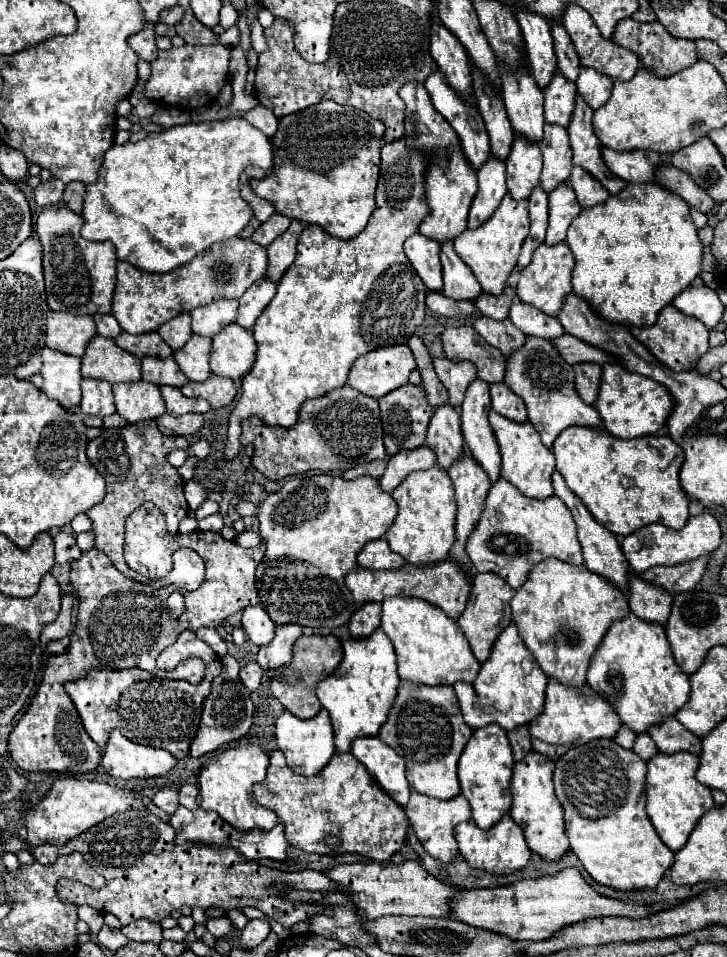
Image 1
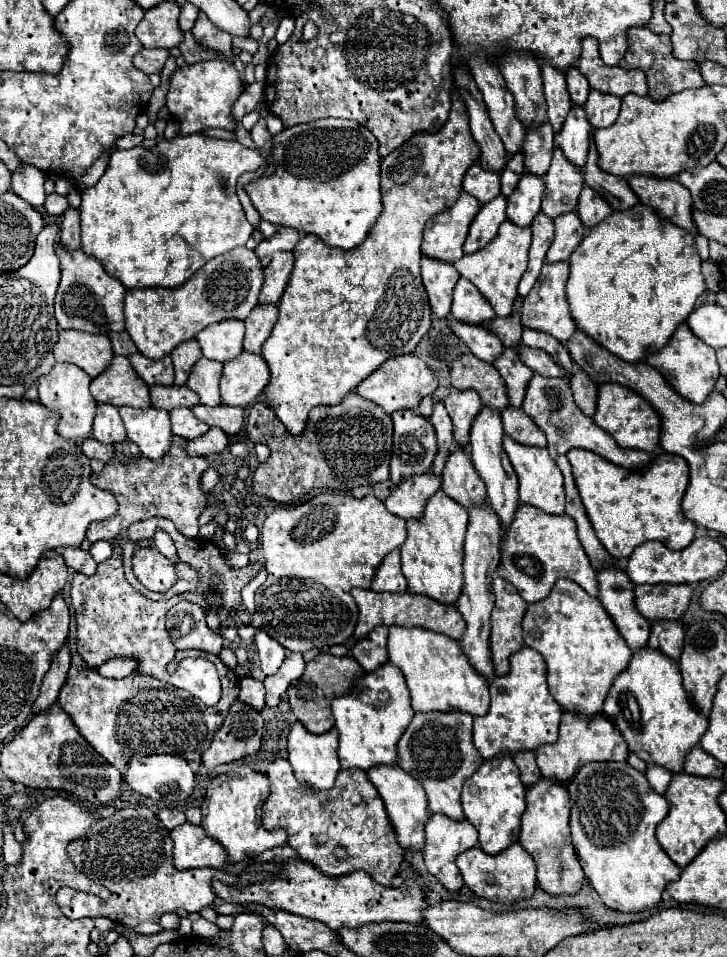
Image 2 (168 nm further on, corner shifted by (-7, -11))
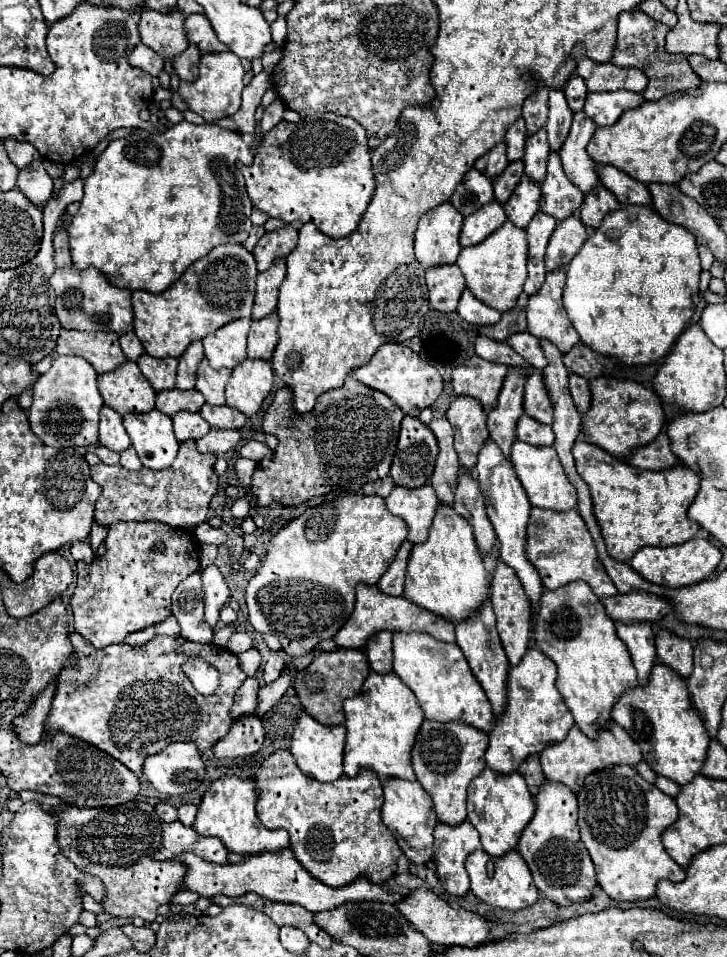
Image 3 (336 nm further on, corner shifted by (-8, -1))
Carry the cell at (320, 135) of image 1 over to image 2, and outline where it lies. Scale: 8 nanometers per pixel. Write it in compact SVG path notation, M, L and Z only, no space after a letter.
M322 118L306 124L284 128L272 136L274 172L268 178L252 180L244 186L260 216L276 226L290 226L304 234L316 234L328 246L352 250L358 246L382 212L380 200L380 156L374 134L356 120Z

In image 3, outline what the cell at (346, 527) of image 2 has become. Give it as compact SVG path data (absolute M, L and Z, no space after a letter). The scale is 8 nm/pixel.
M349 494L307 508L299 518L289 520L269 540L267 556L247 586L249 622L257 632L271 632L291 656L303 656L321 640L333 638L355 608L355 586L359 582L377 584L385 568L395 558L395 550L407 538L407 524L385 508L379 496Z

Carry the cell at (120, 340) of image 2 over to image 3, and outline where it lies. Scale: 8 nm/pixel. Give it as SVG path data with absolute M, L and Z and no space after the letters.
M125 332L125 334L121 334L119 342L121 342L121 348L123 348L123 354L125 354L129 360L133 360L133 362L145 352L145 350L143 350L143 344L141 344L139 338L135 336L135 332Z

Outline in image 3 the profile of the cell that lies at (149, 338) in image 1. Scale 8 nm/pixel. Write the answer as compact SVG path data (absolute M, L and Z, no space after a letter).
M143 354L137 360L137 366L141 368L143 376L151 382L151 386L159 390L175 388L175 374L177 374L177 358L153 358L149 354Z

